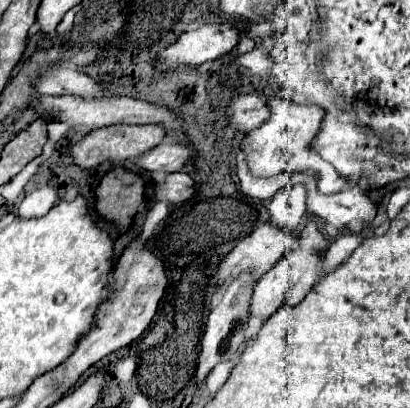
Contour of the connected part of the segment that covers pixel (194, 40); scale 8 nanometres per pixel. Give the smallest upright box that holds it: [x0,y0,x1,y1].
[157,23,241,71]

